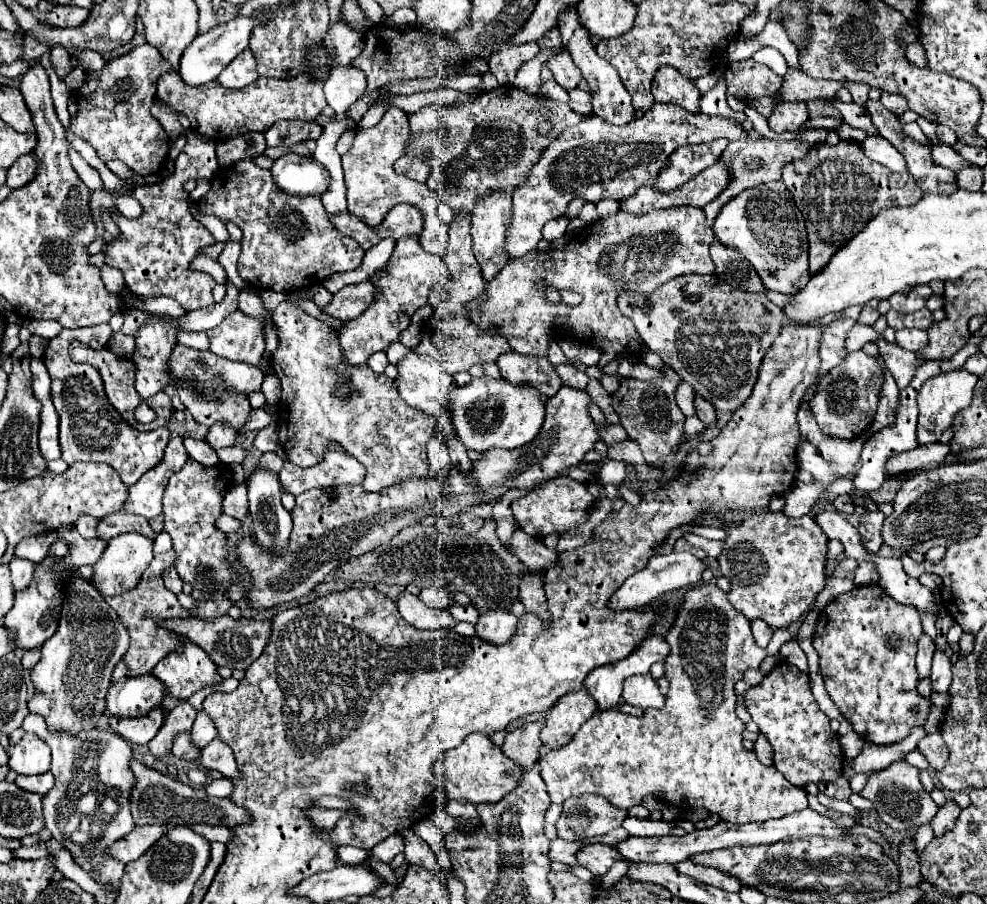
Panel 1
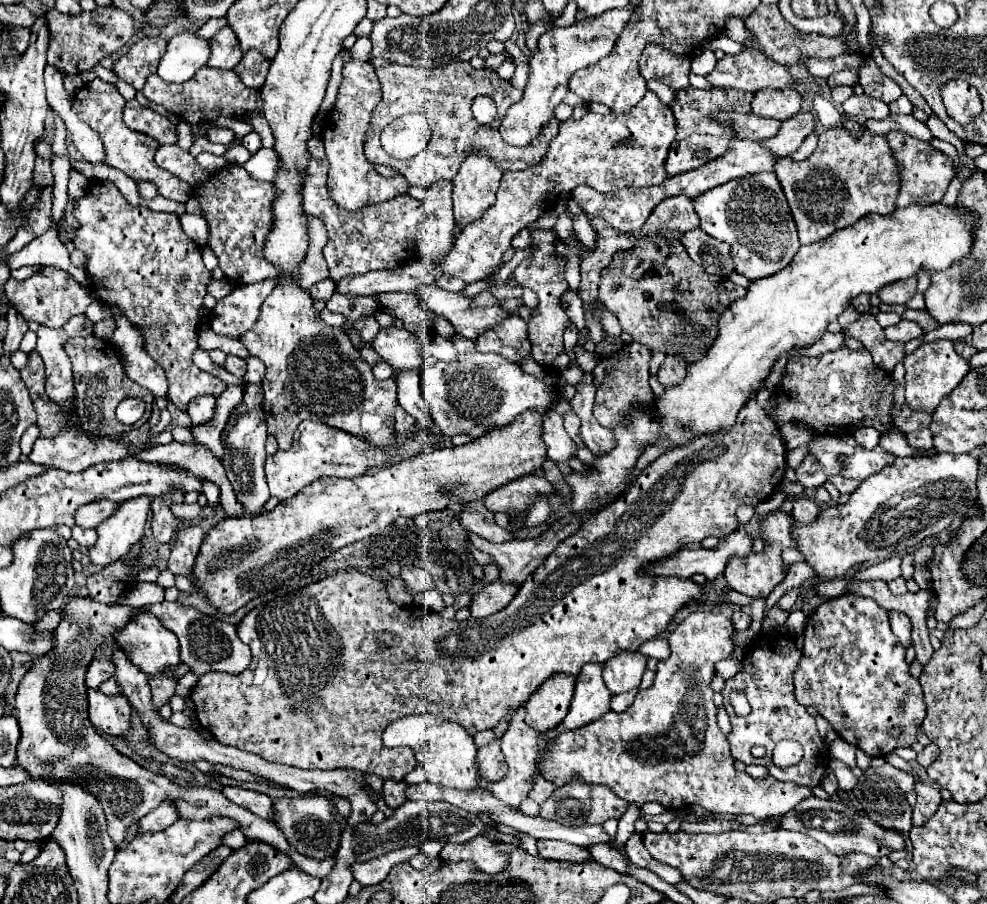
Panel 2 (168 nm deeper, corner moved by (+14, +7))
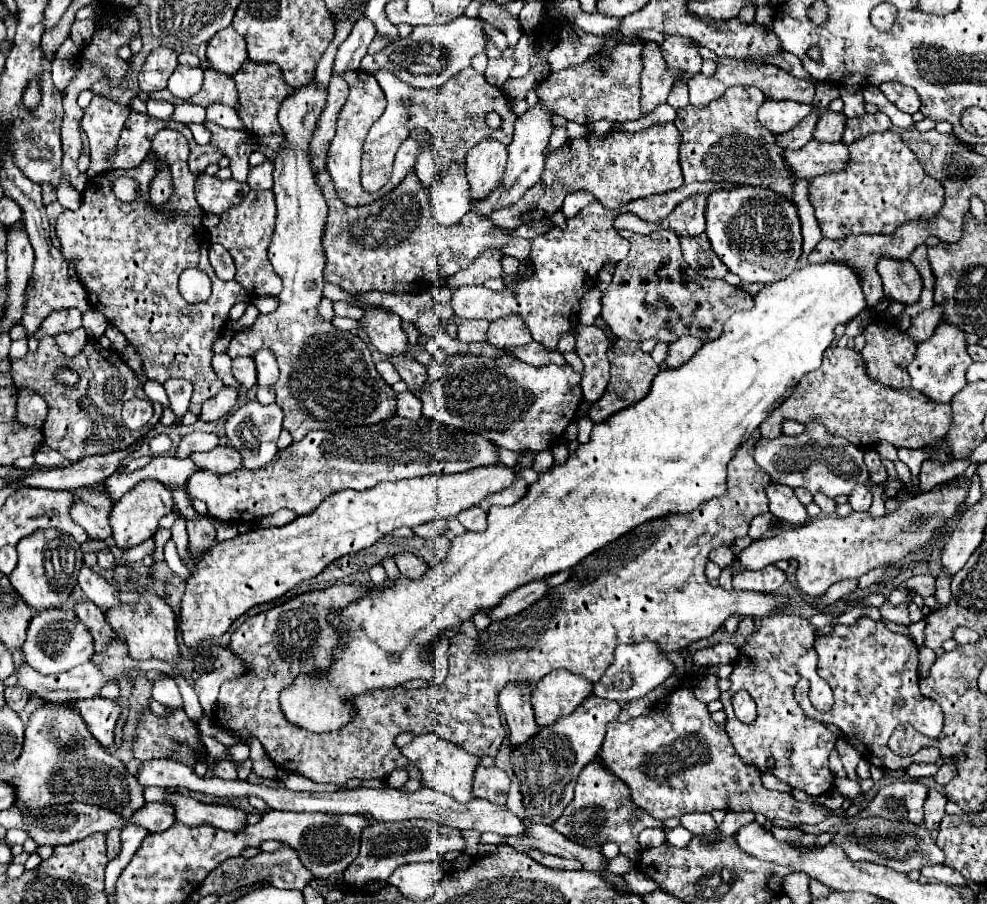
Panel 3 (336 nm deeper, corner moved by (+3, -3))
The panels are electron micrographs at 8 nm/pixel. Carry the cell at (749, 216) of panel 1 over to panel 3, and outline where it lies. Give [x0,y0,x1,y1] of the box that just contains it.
[707,188,801,284]

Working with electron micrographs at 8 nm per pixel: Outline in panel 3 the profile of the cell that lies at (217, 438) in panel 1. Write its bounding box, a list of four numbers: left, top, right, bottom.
[199,386,237,422]

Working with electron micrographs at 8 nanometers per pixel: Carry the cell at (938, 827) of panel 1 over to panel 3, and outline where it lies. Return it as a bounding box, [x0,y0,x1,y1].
[923,788,947,828]

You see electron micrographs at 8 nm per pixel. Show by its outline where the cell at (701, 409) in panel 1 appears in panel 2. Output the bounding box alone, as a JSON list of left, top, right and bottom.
[658,356,686,388]

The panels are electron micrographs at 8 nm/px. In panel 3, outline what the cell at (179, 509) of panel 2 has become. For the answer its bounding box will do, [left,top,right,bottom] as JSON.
[109,480,175,548]

